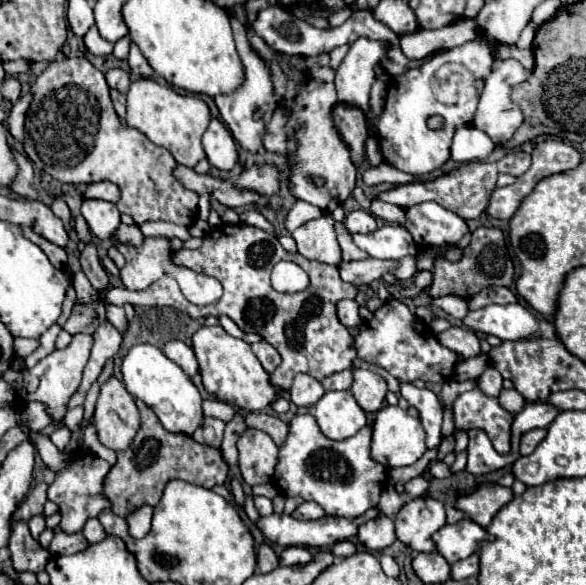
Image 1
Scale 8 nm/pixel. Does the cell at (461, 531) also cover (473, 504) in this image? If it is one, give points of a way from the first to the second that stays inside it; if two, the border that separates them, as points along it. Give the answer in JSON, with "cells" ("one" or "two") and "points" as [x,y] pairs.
{"cells":"two","points":[[466,516],[469,519],[471,519],[471,521],[475,521],[475,523],[478,523],[479,525],[481,525],[481,527],[486,528]]}

